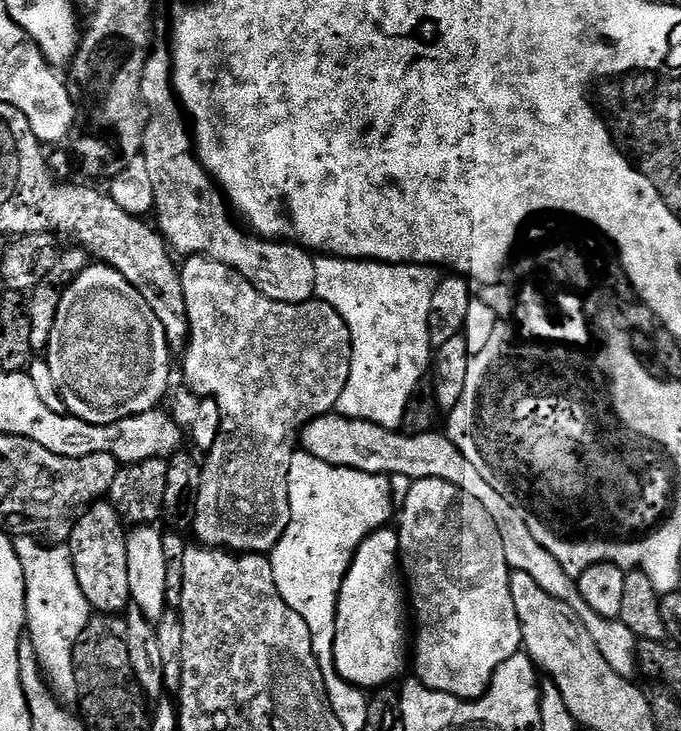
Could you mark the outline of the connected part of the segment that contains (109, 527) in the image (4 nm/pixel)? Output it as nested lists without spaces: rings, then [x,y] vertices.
[[[97,502],[81,515],[72,527],[70,547],[78,586],[82,586],[82,594],[86,594],[86,602],[92,607],[93,613],[123,613],[132,598],[128,573],[128,537],[125,525],[111,503]]]

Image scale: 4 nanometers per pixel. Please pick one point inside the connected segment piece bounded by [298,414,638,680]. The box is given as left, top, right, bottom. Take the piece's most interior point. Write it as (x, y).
(335, 439)

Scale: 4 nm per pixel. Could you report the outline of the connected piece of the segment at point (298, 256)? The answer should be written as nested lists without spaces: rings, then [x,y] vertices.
[[[167,51],[147,53],[140,74],[140,103],[147,112],[142,155],[150,170],[150,182],[154,182],[154,224],[167,247],[173,253],[181,252],[184,258],[201,255],[202,250],[206,250],[211,259],[227,262],[246,277],[261,276],[263,287],[271,290],[272,299],[278,302],[305,304],[313,299],[316,296],[316,260],[309,249],[299,244],[257,238],[228,217],[230,208],[224,193],[201,166],[194,151],[193,133],[178,107],[172,87]]]

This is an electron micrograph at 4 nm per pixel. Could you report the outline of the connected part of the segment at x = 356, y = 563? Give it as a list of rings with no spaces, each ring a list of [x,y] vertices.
[[[385,526],[377,532],[371,532],[358,546],[336,603],[336,626],[331,633],[333,661],[337,663],[337,674],[346,683],[361,690],[376,690],[391,685],[392,679],[403,670],[404,664],[406,668],[404,647],[410,644],[410,628],[404,625],[404,612],[406,616],[406,588],[402,583],[400,567],[400,533],[395,527]]]

